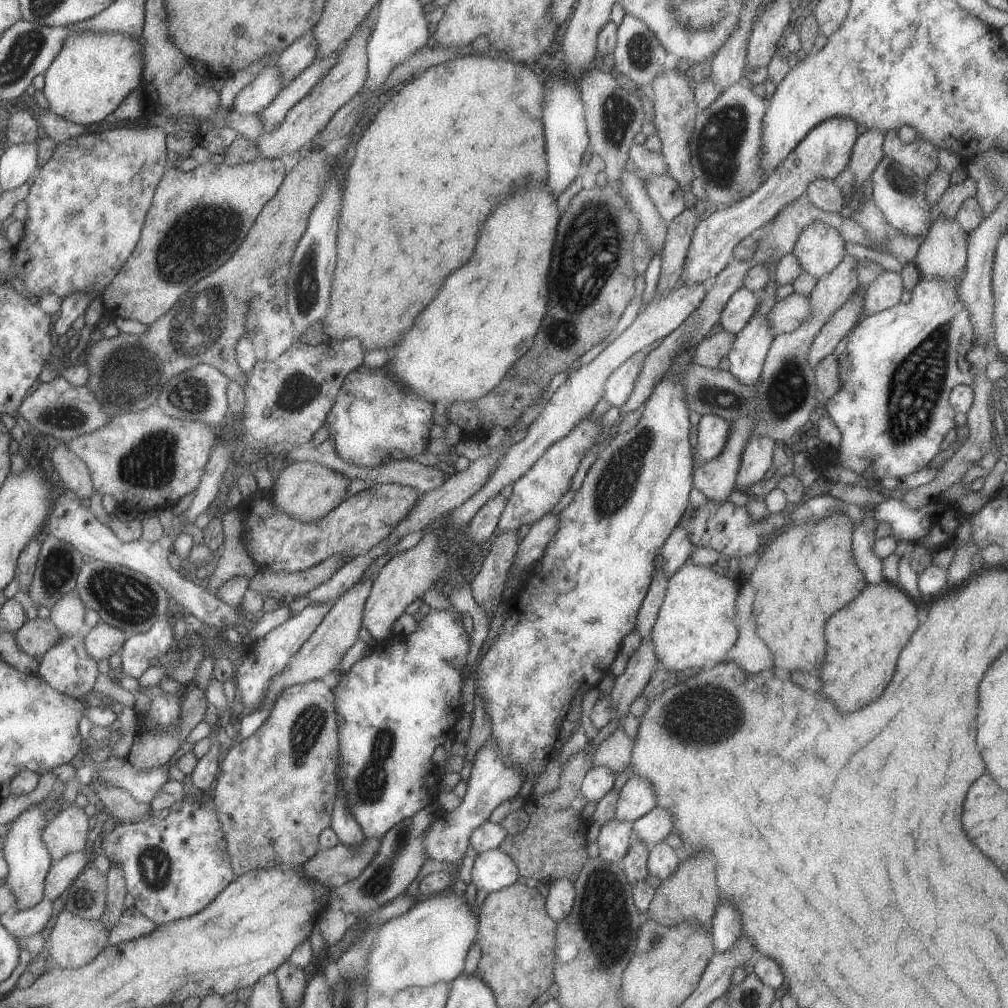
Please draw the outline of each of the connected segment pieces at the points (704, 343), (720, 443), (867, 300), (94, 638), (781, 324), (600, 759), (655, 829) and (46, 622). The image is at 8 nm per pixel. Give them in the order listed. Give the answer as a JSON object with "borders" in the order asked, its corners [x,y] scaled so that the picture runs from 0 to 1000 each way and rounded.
{"borders":[[[[718,326],[716,329],[706,331],[704,335],[698,335],[688,347],[688,361],[704,366],[713,366],[714,357],[718,353],[722,354],[728,337],[730,337],[730,332],[724,331]]],[[[698,411],[694,416],[693,439],[689,452],[698,456],[710,454],[720,442],[725,430],[725,419],[707,411]]],[[[878,268],[858,287],[856,314],[873,311],[894,301],[897,292],[894,272]]],[[[100,617],[86,625],[83,631],[83,643],[95,656],[108,655],[112,649],[121,646],[126,633],[125,627]]],[[[786,291],[778,298],[772,298],[764,308],[764,327],[768,333],[787,329],[804,313],[804,296],[796,292]]],[[[617,718],[605,727],[590,744],[589,759],[602,760],[611,768],[615,768],[626,756],[626,748],[630,739]]],[[[651,799],[643,808],[628,815],[629,831],[639,834],[644,843],[668,825],[667,809]]],[[[51,614],[27,615],[16,627],[17,640],[30,651],[44,651],[58,638],[59,627]]]]}

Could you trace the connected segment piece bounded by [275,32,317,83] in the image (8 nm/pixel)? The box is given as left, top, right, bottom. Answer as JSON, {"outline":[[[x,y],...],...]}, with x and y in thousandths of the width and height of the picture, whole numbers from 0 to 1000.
{"outline":[[[310,32],[293,40],[274,58],[275,67],[282,82],[290,81],[314,56],[314,44]]]}

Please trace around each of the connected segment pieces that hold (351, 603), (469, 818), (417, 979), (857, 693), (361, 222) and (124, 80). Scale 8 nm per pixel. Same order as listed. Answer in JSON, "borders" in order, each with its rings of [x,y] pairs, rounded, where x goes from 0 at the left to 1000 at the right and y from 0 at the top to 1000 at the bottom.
{"borders":[[[[363,573],[347,583],[341,590],[333,595],[327,607],[321,611],[321,615],[312,625],[308,634],[296,645],[296,649],[290,651],[288,661],[284,661],[284,667],[276,669],[270,673],[266,687],[262,690],[261,702],[270,702],[274,690],[280,688],[285,682],[301,679],[304,677],[318,675],[326,667],[333,663],[333,659],[338,657],[347,642],[356,634],[356,627],[359,618],[359,607],[363,595],[365,595],[372,573]]],[[[484,732],[480,738],[476,739],[476,744],[472,746],[472,754],[469,756],[463,777],[464,785],[456,800],[445,807],[437,803],[429,819],[423,821],[423,827],[421,827],[421,843],[425,849],[423,853],[445,856],[458,854],[467,842],[466,827],[468,827],[468,823],[472,823],[474,819],[480,817],[490,803],[500,795],[510,792],[518,782],[520,775],[522,772],[518,766],[514,766],[512,762],[506,762],[506,758],[498,756],[498,752],[494,750],[494,742],[490,738],[490,732]]],[[[450,885],[432,887],[413,897],[399,909],[388,911],[376,921],[376,930],[367,943],[363,969],[367,985],[390,986],[405,979],[426,979],[434,974],[446,976],[460,962],[460,952],[475,922],[474,908],[459,889]]],[[[877,574],[873,579],[860,579],[859,583],[833,607],[829,607],[819,619],[819,635],[821,635],[819,651],[813,661],[813,675],[815,675],[815,688],[823,692],[833,706],[847,706],[869,694],[889,665],[889,655],[895,643],[901,639],[903,631],[911,623],[911,602],[904,591],[894,582]]],[[[468,54],[453,58],[448,57],[442,62],[426,67],[416,76],[409,77],[407,81],[401,84],[401,87],[392,92],[387,99],[383,101],[381,105],[379,105],[379,107],[372,114],[372,117],[369,118],[369,122],[360,131],[360,135],[354,142],[353,153],[345,167],[342,188],[340,188],[340,203],[336,216],[336,229],[334,230],[335,266],[331,268],[331,282],[329,282],[331,286],[329,286],[329,294],[326,296],[326,307],[324,313],[318,318],[320,321],[320,327],[326,333],[327,337],[340,338],[343,336],[356,335],[358,337],[360,346],[364,349],[375,347],[377,345],[389,346],[389,343],[393,341],[393,337],[399,333],[399,327],[401,327],[401,329],[405,329],[405,327],[407,327],[407,323],[411,321],[411,317],[409,317],[409,315],[413,315],[413,313],[419,310],[419,306],[423,306],[423,302],[427,302],[427,298],[431,298],[433,290],[437,288],[437,284],[440,282],[440,278],[444,276],[444,272],[448,272],[450,268],[454,268],[458,262],[462,262],[462,260],[468,256],[468,250],[470,250],[470,244],[472,244],[472,232],[474,232],[474,228],[480,224],[480,220],[482,220],[482,216],[486,214],[488,206],[490,206],[492,202],[496,202],[496,198],[498,198],[498,196],[500,196],[500,194],[502,194],[506,188],[509,189],[516,182],[518,182],[518,179],[532,177],[532,179],[536,179],[536,182],[542,183],[545,181],[541,134],[538,119],[538,95],[542,95],[541,83],[539,81],[536,83],[534,75],[532,75],[532,73],[530,73],[530,71],[528,71],[524,65],[520,65],[520,63],[512,63],[512,62],[508,62],[508,60],[498,60],[498,58],[494,58],[492,54],[490,54],[490,58],[486,58],[486,56],[478,56],[478,54]]],[[[80,32],[72,33],[66,37],[62,50],[44,73],[43,91],[49,108],[63,118],[84,126],[107,117],[131,90],[142,85],[144,67],[142,46],[143,40],[141,38],[134,39],[121,33]]]]}

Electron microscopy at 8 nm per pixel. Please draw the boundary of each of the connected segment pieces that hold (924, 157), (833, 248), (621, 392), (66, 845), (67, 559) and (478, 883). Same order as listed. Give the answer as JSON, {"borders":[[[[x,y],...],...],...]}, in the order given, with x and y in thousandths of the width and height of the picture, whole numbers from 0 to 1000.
{"borders":[[[[889,129],[878,133],[876,142],[878,155],[887,159],[888,162],[895,163],[896,166],[903,167],[904,171],[919,180],[921,175],[931,167],[932,147],[913,136],[903,143],[897,143],[891,133]]],[[[806,220],[794,230],[787,252],[797,270],[812,278],[835,261],[838,240],[825,224]]],[[[645,342],[639,345],[637,349],[629,351],[627,355],[623,355],[614,365],[611,365],[601,381],[599,381],[599,389],[597,389],[597,397],[600,397],[604,403],[615,404],[623,393],[627,391],[629,387],[629,381],[635,373],[635,367],[637,367],[637,361],[639,361],[639,355],[647,348]]],[[[71,798],[46,818],[43,834],[53,853],[84,843],[90,813],[82,802]]],[[[48,528],[46,535],[41,540],[41,547],[35,562],[33,576],[27,585],[32,597],[36,603],[44,601],[51,603],[65,589],[73,588],[75,590],[76,572],[81,563],[82,551],[77,545],[69,540],[56,534],[52,529]]],[[[496,842],[473,848],[467,864],[468,877],[486,887],[517,874],[510,853]]]]}

